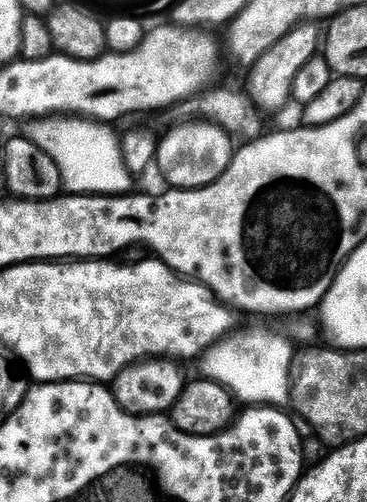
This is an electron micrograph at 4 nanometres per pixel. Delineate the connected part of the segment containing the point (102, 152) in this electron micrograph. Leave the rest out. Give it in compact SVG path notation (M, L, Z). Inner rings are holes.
M46 116L30 121L26 126L26 137L55 161L66 193L116 196L132 191L133 176L124 164L120 139L104 123L76 116Z

